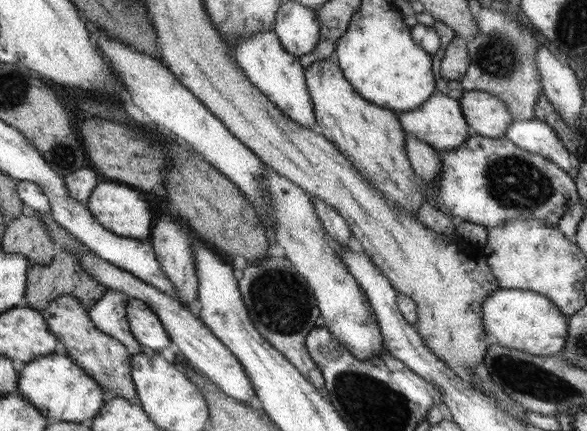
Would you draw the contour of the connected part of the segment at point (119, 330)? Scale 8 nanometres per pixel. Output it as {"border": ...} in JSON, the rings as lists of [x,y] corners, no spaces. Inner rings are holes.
{"border":[[[111,290],[88,310],[96,327],[111,338],[118,340],[131,354],[143,354],[141,343],[131,334],[127,317],[130,296],[118,290]]]}

